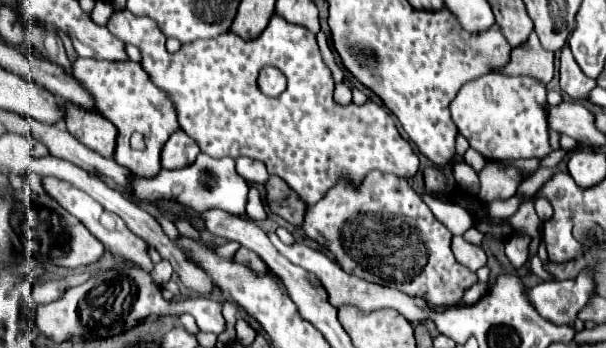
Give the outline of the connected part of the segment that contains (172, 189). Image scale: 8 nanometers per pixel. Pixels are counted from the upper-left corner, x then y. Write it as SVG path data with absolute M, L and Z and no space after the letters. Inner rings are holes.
M201 153L193 165L183 167L183 169L175 169L175 171L161 169L159 175L155 175L155 177L137 177L131 173L129 183L131 183L133 197L139 201L153 203L159 199L173 199L197 213L217 207L231 215L245 215L249 185L243 177L239 177L239 173L235 169L235 159L231 159L231 157L215 159L215 157L207 157L205 153Z

